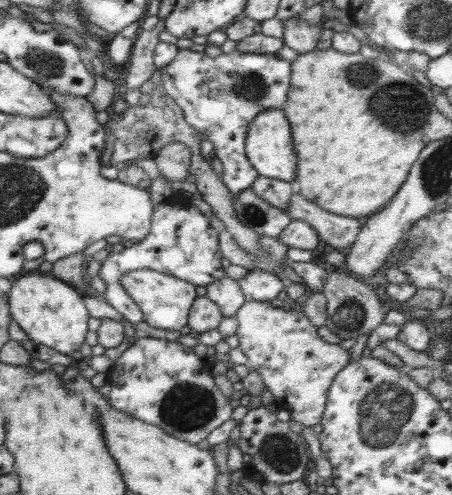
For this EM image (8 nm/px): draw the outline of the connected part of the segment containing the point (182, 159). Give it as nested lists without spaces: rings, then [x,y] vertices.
[[[169,143],[152,156],[161,173],[171,181],[184,181],[191,166],[191,151],[183,143]]]

